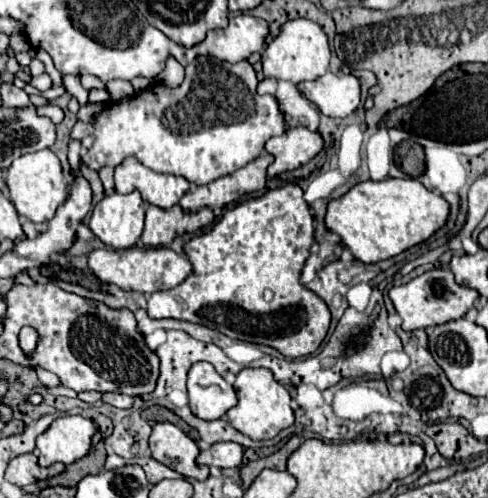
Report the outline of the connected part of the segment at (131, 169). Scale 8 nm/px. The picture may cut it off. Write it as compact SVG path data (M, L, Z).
M129 156L115 168L115 190L119 194L139 190L149 204L171 208L189 190L189 182L183 176L153 172L137 158Z

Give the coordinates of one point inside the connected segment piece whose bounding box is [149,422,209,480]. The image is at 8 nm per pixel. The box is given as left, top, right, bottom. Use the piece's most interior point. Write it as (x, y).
(169, 445)

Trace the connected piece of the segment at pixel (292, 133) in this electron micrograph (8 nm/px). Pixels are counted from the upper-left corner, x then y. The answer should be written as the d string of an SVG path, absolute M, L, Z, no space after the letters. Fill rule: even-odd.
M305 126L289 128L281 136L267 140L265 150L275 158L269 166L269 176L279 176L281 172L295 170L315 158L323 148L323 138L319 132L311 132Z

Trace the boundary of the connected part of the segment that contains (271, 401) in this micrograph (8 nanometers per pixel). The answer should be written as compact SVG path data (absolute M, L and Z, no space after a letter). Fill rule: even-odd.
M243 368L237 374L237 380L233 384L235 392L237 392L237 406L233 406L227 416L229 416L229 424L239 430L241 434L249 436L251 440L269 440L273 436L277 436L283 428L291 426L295 422L293 410L291 410L291 396L289 392L273 378L271 370L267 368Z

